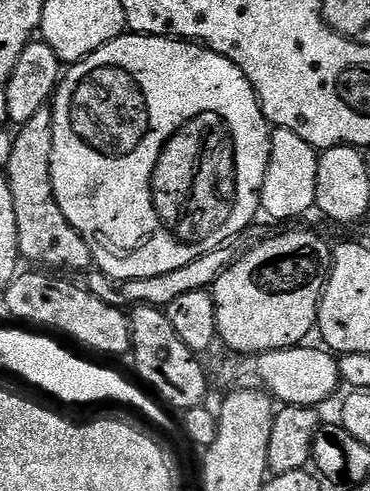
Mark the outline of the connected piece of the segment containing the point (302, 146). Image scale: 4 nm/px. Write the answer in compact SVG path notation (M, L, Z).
M272 129L269 168L265 168L265 180L259 193L259 205L264 215L267 213L275 222L287 222L315 210L319 156L320 151L301 140L297 132Z

